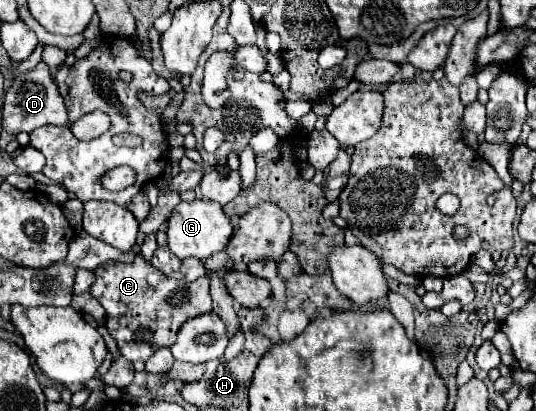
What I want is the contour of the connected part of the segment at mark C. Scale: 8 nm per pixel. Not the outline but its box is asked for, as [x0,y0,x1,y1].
[89,254,211,362]

